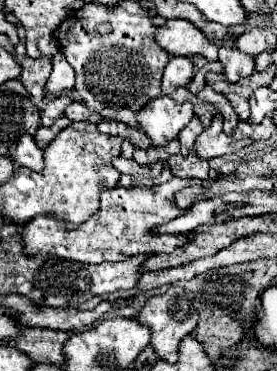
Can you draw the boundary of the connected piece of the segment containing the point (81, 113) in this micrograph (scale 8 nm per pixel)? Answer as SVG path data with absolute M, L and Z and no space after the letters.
M72 101L72 103L66 107L64 115L66 115L70 121L92 121L92 123L100 123L100 121L104 119L100 113L90 111L82 101Z

